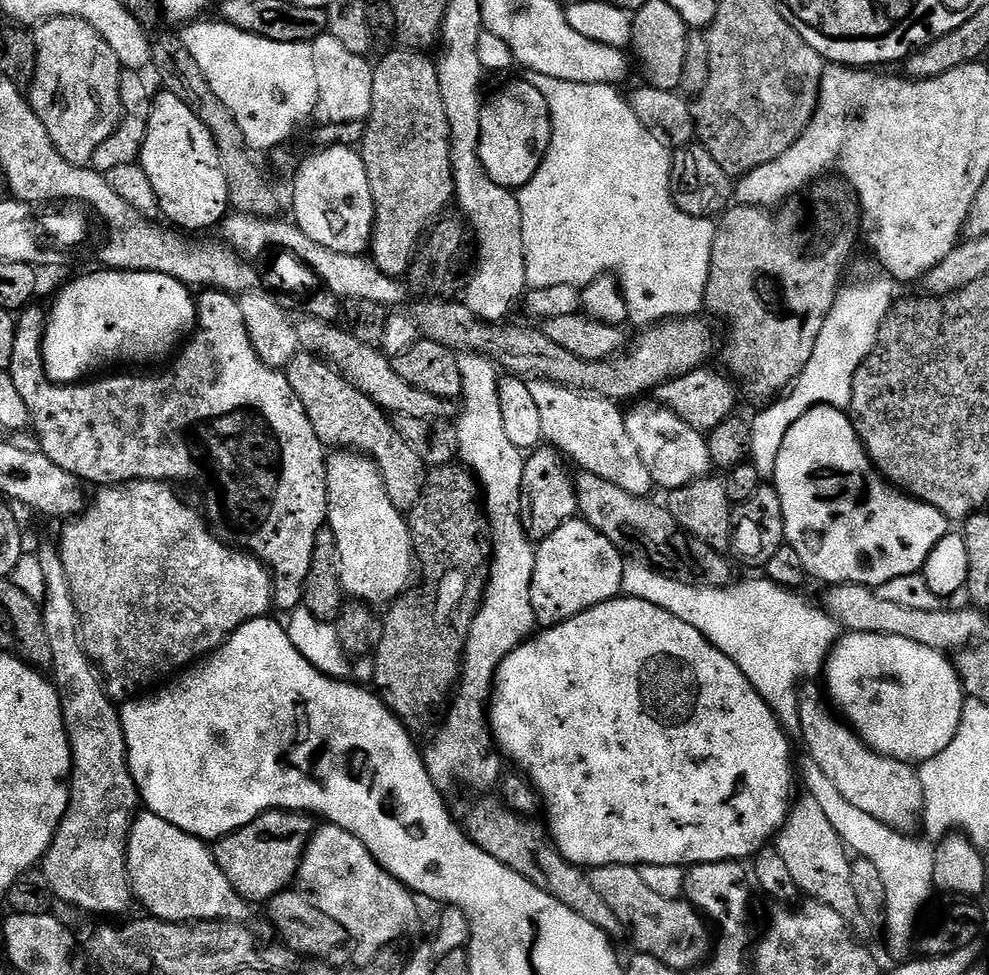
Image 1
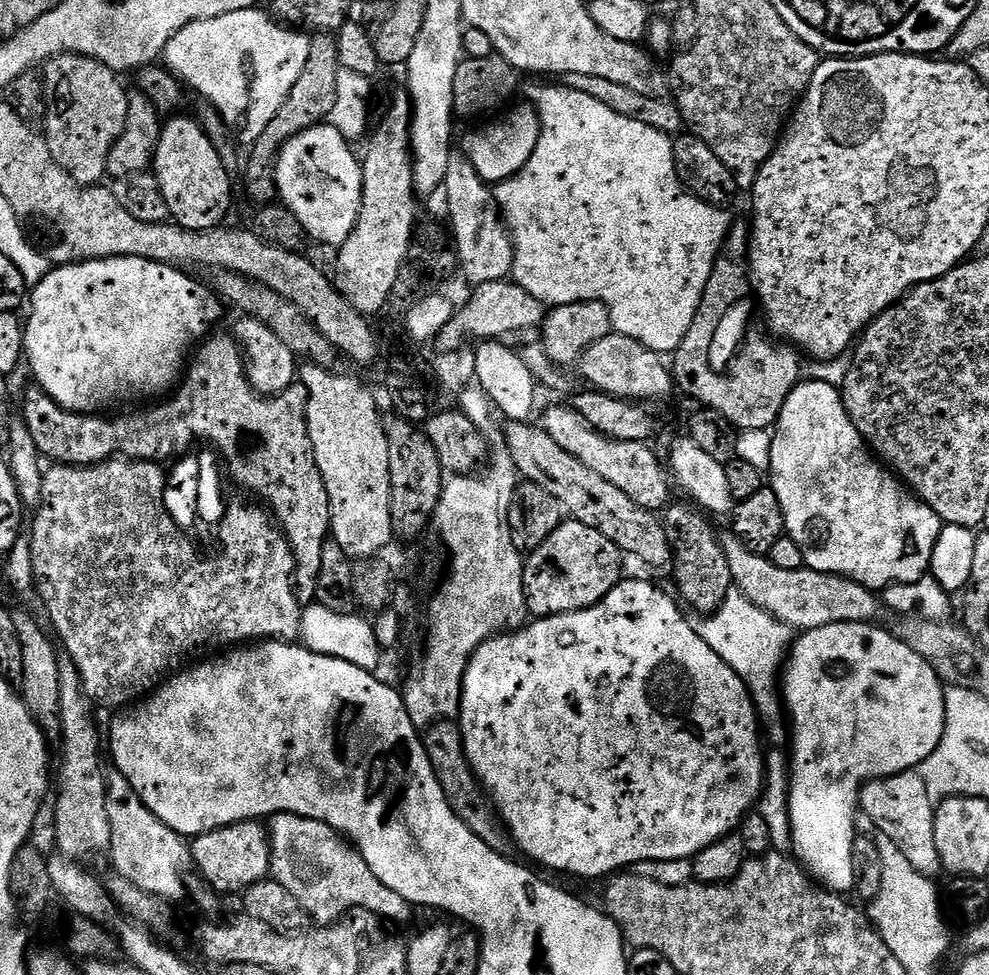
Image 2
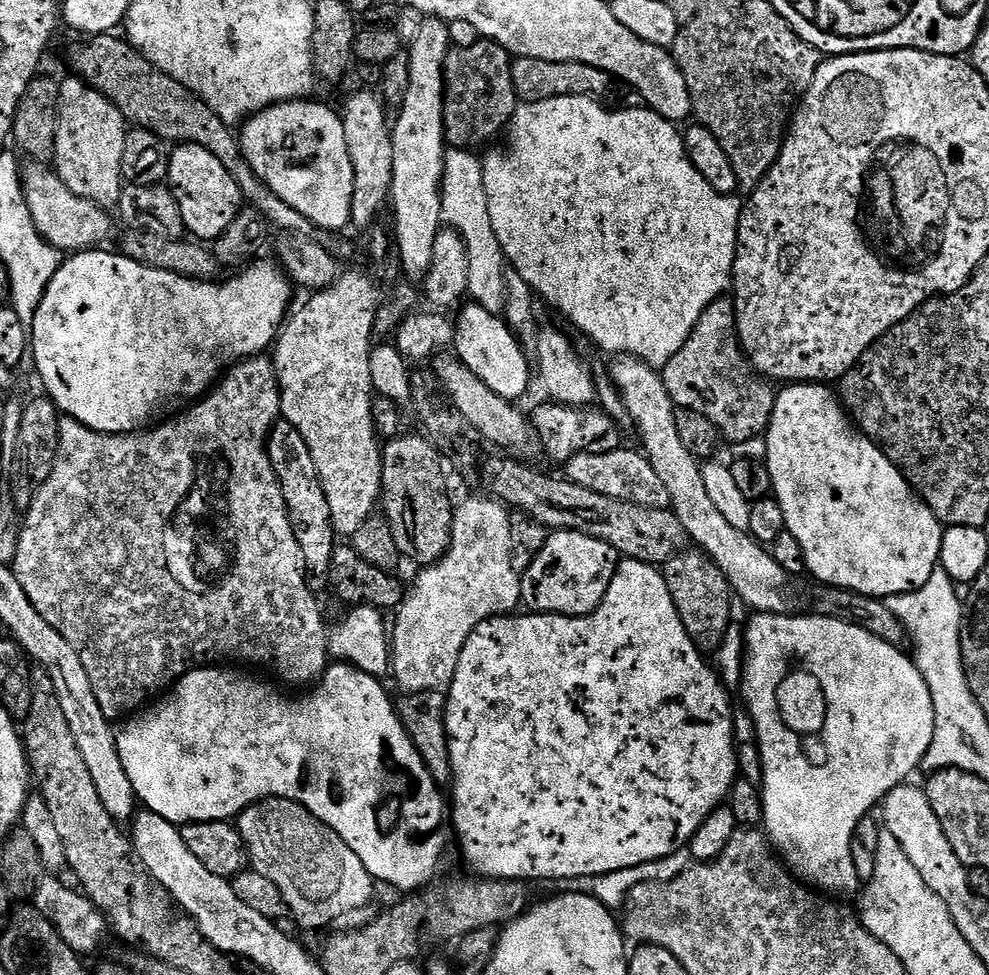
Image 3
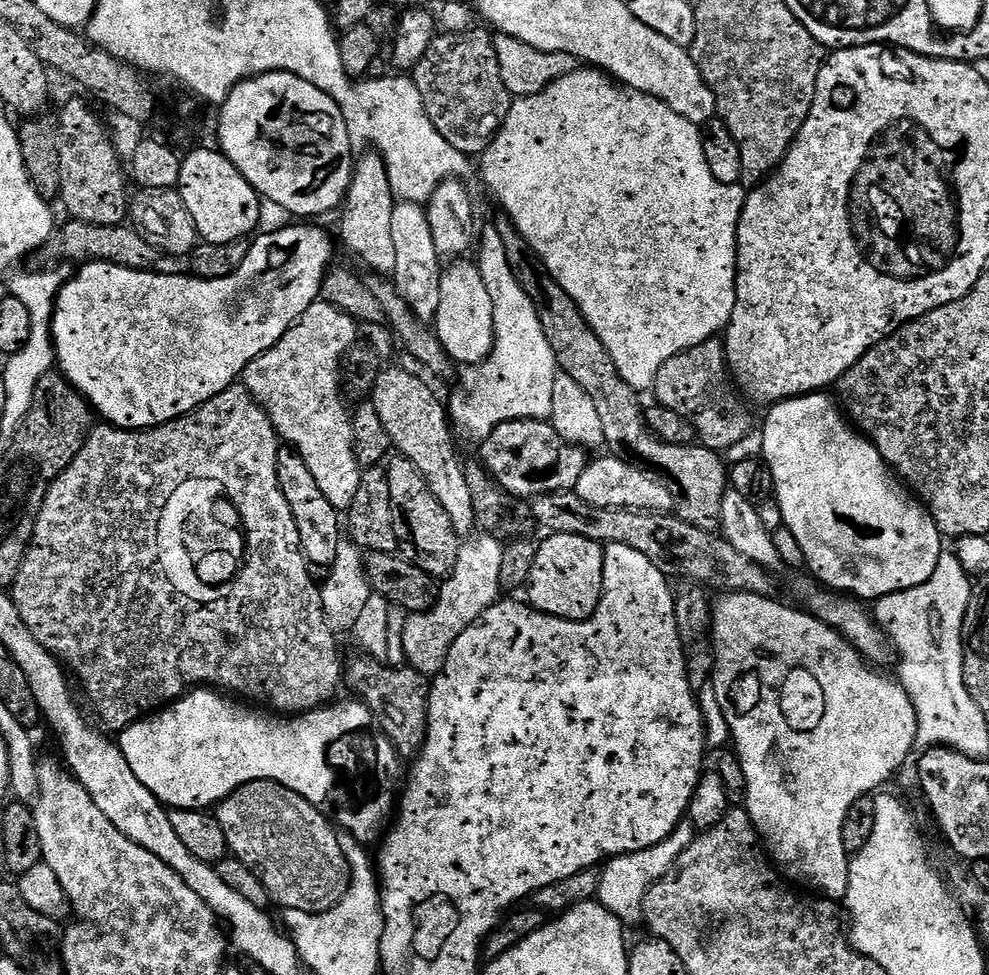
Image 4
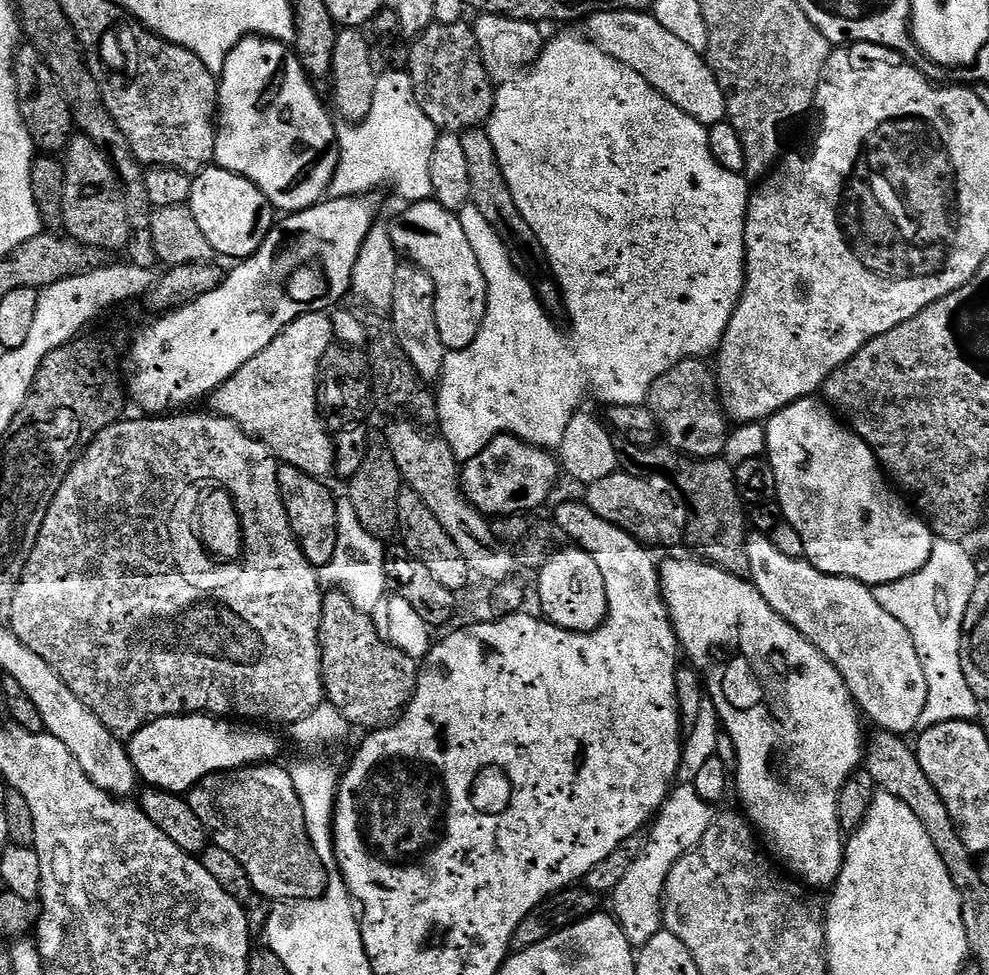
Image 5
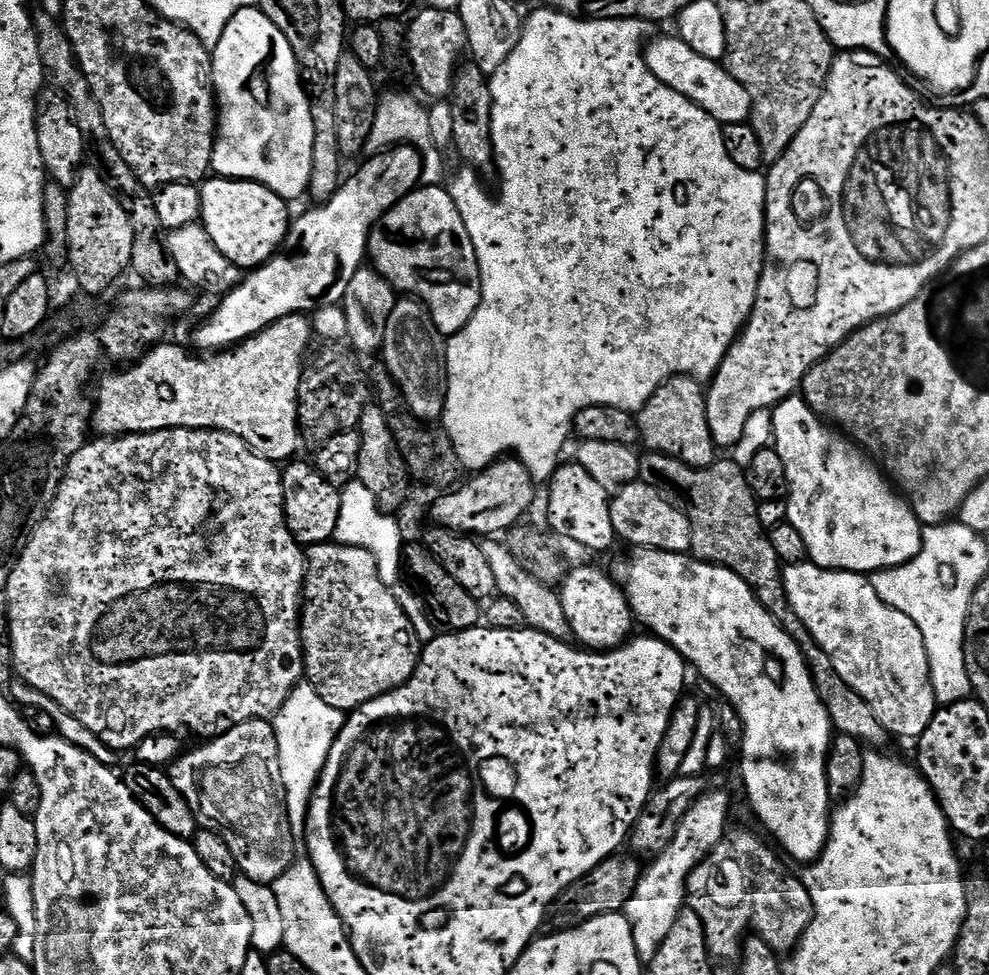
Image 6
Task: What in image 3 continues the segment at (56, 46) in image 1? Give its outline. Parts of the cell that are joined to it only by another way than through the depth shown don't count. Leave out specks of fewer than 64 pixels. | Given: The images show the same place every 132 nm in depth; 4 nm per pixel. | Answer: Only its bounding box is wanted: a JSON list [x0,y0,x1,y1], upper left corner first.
[54,76,129,209]

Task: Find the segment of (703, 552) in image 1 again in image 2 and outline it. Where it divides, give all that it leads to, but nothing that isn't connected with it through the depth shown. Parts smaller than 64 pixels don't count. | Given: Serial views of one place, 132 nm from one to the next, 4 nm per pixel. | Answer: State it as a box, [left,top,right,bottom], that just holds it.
[502,420,672,569]

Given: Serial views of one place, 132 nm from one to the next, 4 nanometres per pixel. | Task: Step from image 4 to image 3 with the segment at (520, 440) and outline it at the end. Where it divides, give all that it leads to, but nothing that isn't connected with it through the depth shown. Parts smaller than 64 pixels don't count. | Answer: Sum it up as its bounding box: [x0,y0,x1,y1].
[530,403,622,466]

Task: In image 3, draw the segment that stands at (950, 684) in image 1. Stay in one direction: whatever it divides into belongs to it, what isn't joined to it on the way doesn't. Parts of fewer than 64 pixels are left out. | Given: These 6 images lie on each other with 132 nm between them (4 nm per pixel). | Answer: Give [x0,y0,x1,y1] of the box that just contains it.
[742,612,934,898]

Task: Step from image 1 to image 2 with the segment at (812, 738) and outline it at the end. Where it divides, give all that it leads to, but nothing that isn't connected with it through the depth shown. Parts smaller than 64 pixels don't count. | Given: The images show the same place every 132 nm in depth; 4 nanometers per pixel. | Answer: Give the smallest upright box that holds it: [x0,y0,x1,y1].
[859,771,942,878]

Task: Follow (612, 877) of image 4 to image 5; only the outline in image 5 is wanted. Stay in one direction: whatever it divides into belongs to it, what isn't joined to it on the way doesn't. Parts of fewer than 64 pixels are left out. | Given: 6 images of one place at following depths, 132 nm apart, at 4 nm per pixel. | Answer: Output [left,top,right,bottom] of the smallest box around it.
[610,783,717,949]

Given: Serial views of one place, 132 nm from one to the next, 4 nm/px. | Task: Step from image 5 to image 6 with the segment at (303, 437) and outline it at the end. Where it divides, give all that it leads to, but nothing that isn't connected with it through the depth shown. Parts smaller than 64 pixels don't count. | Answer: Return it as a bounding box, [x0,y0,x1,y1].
[90,314,314,462]

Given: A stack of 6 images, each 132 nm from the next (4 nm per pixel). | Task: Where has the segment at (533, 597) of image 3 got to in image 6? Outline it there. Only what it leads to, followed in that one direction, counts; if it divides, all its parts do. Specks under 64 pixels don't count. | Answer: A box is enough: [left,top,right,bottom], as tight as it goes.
[558,564,634,650]

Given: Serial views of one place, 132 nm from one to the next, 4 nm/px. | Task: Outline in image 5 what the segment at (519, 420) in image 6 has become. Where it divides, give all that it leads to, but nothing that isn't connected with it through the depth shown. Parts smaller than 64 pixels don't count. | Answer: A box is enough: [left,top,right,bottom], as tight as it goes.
[438,32,750,462]

